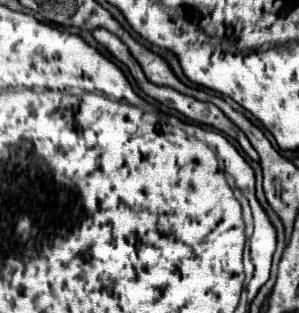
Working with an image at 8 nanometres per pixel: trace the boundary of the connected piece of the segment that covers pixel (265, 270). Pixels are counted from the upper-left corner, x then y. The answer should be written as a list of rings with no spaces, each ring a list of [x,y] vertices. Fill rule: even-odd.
[[[254,185],[254,195],[250,195],[250,199],[248,199],[248,201],[250,201],[252,217],[254,217],[254,231],[252,231],[252,237],[250,237],[250,259],[252,259],[252,265],[254,265],[254,275],[252,275],[252,279],[250,279],[250,281],[248,281],[248,285],[246,285],[246,291],[248,291],[248,295],[256,295],[256,293],[258,293],[258,289],[260,289],[260,287],[262,287],[262,285],[264,285],[264,283],[266,283],[266,281],[268,281],[268,275],[270,275],[270,263],[272,263],[274,249],[276,249],[276,231],[274,231],[274,227],[272,227],[272,223],[270,223],[270,219],[268,219],[268,215],[266,215],[266,211],[264,211],[264,209],[262,209],[262,205],[260,205],[256,195],[255,195],[255,185]]]

